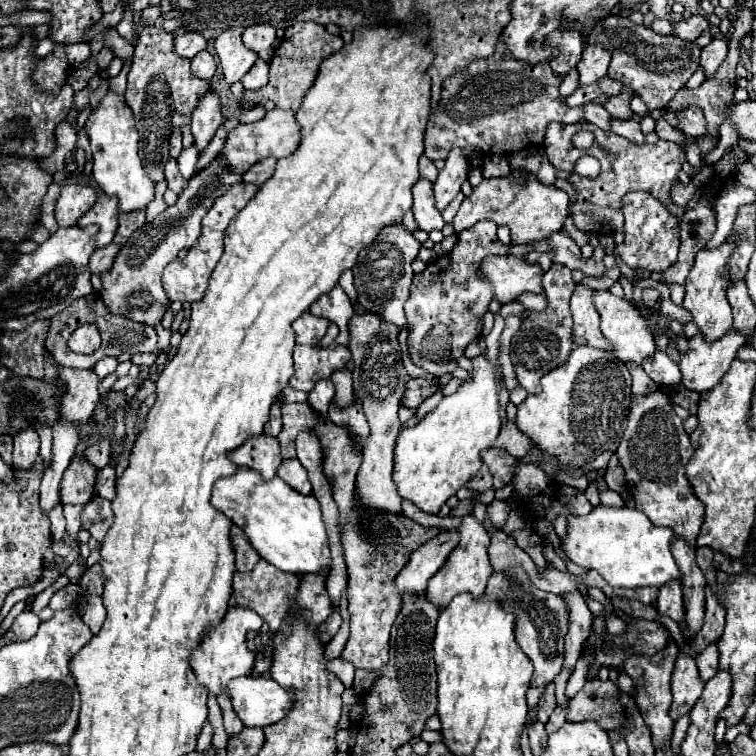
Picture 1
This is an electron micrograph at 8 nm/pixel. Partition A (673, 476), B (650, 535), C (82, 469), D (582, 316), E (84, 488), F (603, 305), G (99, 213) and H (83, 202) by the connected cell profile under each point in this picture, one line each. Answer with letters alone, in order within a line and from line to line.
A
B
C E
D
F
G
H

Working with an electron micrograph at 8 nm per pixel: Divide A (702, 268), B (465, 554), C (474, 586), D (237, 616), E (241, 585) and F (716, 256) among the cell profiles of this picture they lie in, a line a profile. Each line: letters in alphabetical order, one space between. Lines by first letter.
A F
B C
D
E

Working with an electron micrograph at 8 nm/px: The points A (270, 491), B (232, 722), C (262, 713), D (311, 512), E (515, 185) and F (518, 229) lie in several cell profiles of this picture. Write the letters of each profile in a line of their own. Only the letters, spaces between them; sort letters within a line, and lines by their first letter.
A D
B
C
E F

